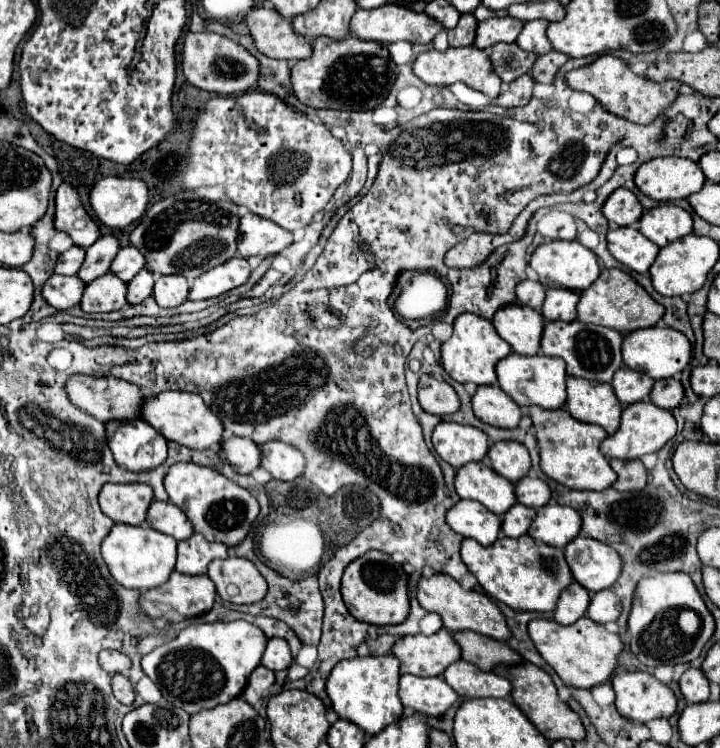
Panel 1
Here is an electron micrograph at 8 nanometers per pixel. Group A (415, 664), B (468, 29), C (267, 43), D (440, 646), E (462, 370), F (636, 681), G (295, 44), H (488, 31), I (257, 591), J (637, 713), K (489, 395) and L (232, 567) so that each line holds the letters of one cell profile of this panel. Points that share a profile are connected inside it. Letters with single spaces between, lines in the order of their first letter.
A D
B
C G
E
F J
H
I L
K

